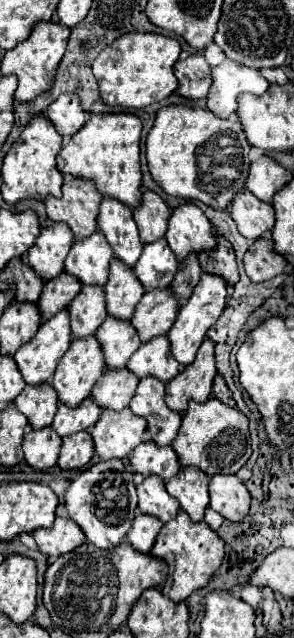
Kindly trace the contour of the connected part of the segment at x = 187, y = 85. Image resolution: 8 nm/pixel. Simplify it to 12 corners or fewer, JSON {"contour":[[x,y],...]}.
{"contour":[[204,50],[178,60],[174,74],[178,92],[204,98],[210,70]]}

